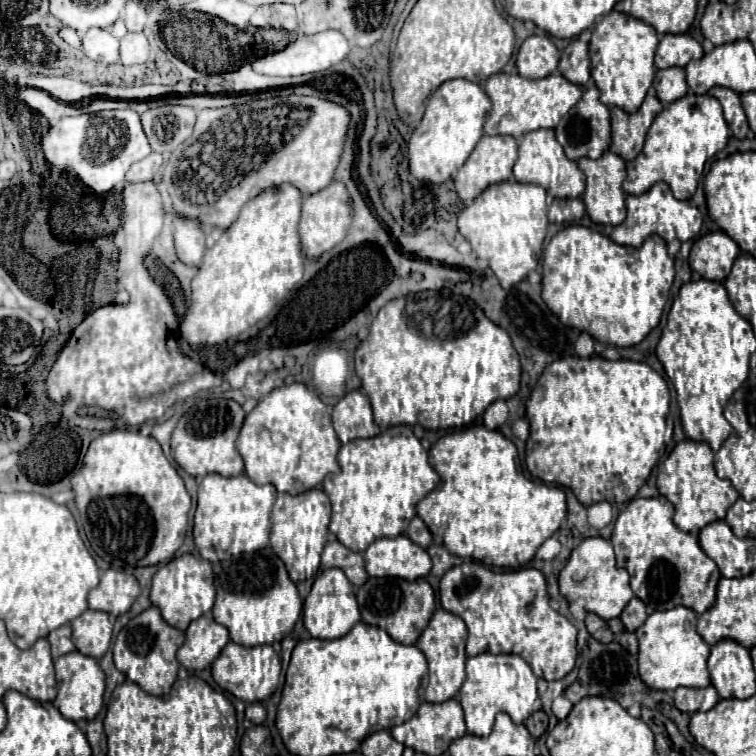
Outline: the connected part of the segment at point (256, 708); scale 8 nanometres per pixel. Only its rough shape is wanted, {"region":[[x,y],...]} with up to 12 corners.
{"region":[[248,704],[246,718],[252,724],[266,720],[266,710],[262,704]]}

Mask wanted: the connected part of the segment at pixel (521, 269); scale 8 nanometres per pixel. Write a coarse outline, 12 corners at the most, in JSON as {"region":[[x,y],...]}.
{"region":[[490,186],[458,230],[504,290],[538,266],[542,186]]}

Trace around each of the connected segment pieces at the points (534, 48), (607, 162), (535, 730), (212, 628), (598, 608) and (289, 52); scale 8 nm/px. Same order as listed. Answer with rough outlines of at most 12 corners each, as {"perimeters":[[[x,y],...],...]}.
{"perimeters":[[[530,36],[518,50],[522,78],[546,78],[558,68],[548,36]],[[606,150],[580,158],[582,202],[594,224],[626,218],[626,164]],[[542,710],[524,722],[534,738],[546,732],[548,716]],[[202,614],[186,630],[178,662],[192,672],[218,658],[228,630]],[[586,538],[558,576],[568,604],[618,618],[634,596],[612,544]],[[324,30],[252,60],[268,76],[324,72],[346,60],[350,44]]]}

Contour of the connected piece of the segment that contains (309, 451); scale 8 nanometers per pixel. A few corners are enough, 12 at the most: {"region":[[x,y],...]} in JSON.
{"region":[[300,382],[244,420],[236,450],[252,482],[318,488],[340,440]]}

